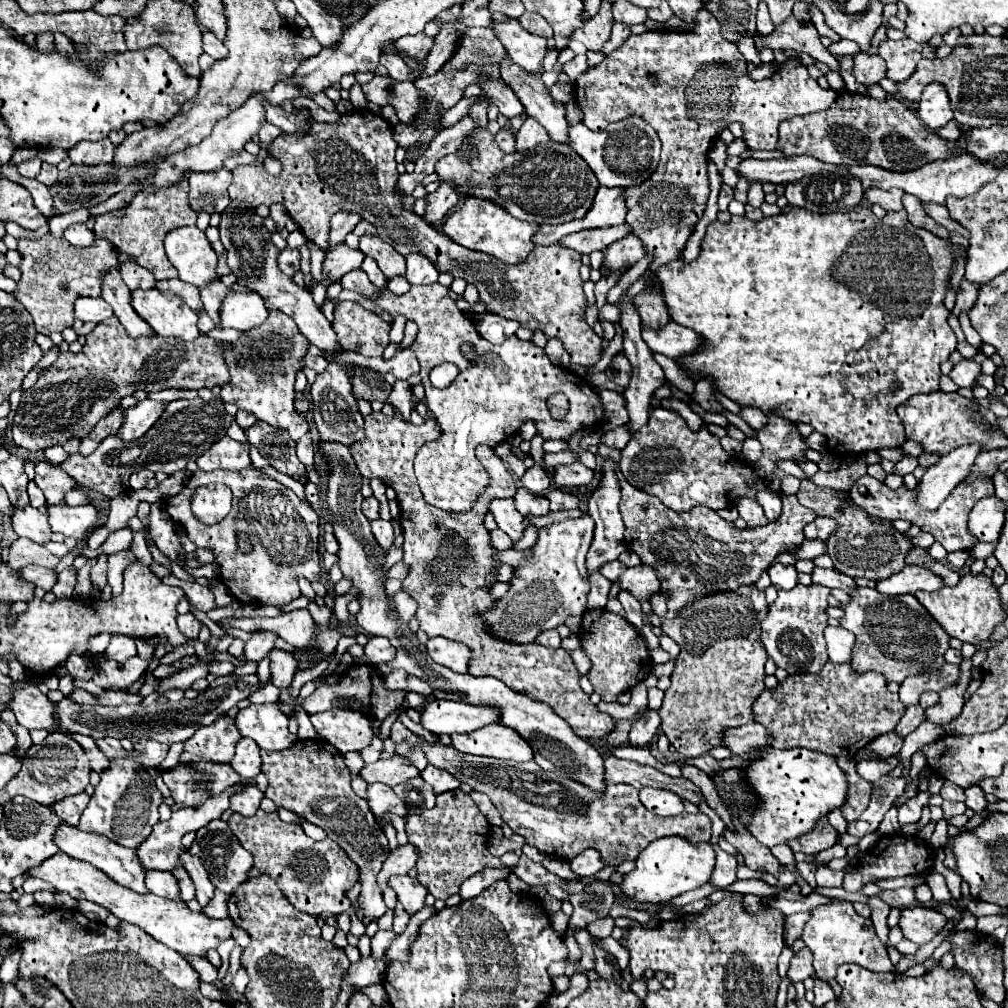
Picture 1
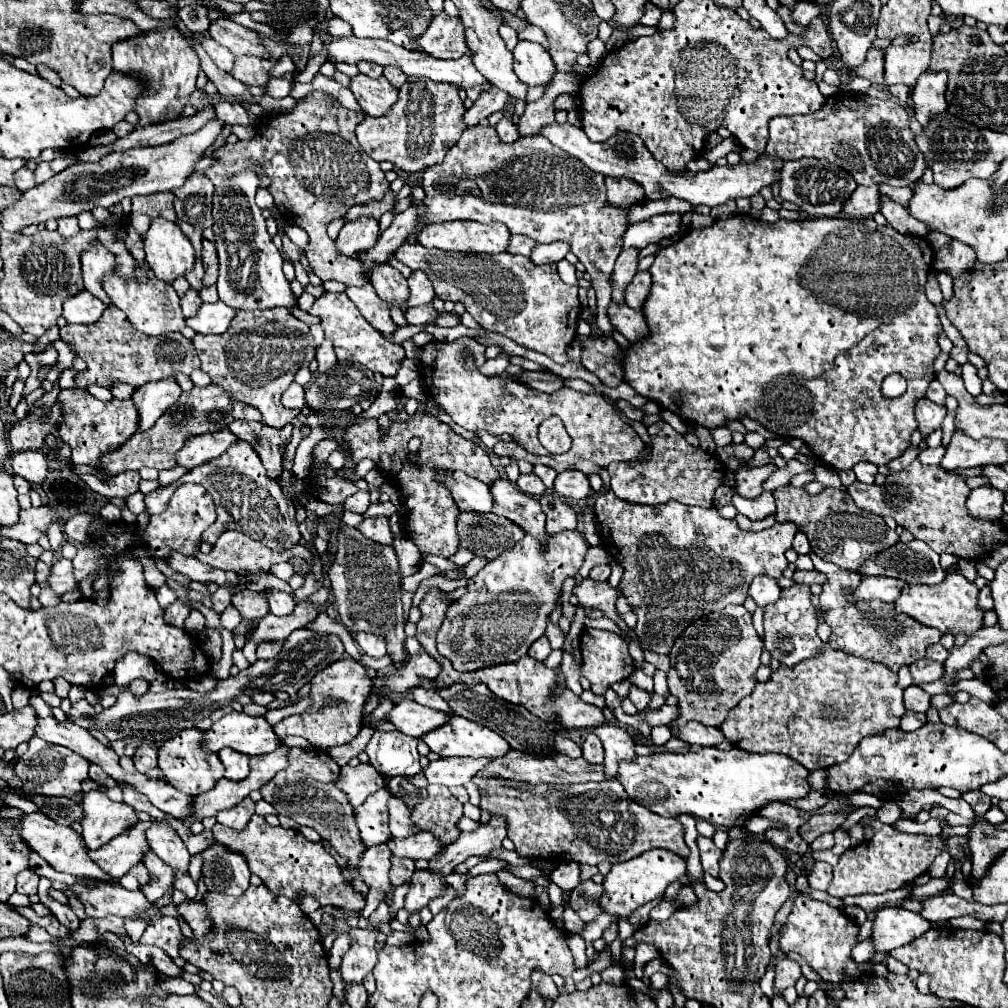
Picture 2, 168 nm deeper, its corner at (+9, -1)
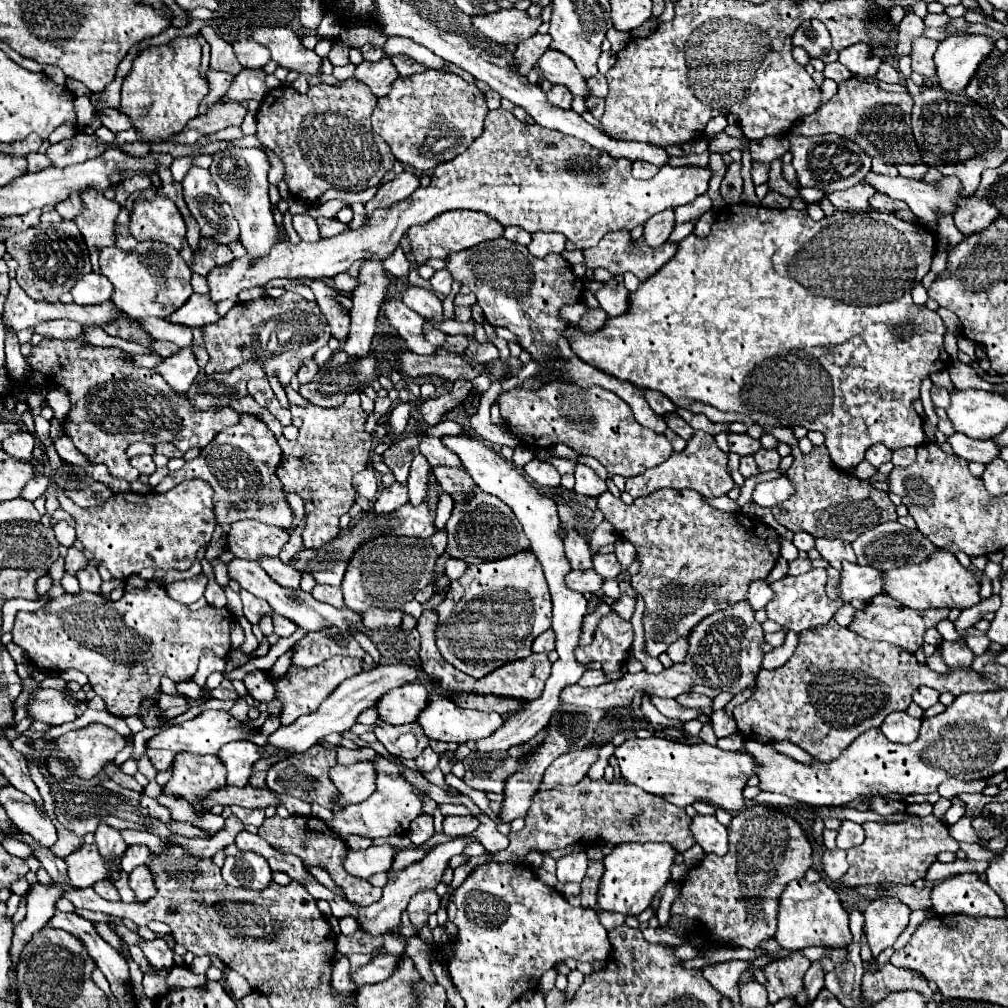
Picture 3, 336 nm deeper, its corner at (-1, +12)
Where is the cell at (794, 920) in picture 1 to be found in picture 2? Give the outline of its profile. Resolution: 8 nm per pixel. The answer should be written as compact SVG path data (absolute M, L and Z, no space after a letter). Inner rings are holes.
M769 967L760 980L760 986L762 988L762 991L769 998L769 1000L771 1000L774 995L774 968L775 967Z

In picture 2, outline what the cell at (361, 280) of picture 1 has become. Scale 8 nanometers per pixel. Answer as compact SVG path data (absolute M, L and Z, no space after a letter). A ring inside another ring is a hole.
M370 284L360 288L346 288L348 298L354 302L354 306L362 312L362 316L388 340L392 340L392 334L398 330L394 320L390 318L388 304L382 302Z

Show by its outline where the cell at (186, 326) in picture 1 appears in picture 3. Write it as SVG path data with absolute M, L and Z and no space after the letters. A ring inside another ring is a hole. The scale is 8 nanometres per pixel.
M146 241L138 243L134 251L122 251L118 247L102 249L100 271L114 285L112 303L132 317L168 317L192 295L192 271L170 245L156 245L154 241Z

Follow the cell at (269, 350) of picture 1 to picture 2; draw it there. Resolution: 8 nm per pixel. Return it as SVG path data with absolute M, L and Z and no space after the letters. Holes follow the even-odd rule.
M274 308L274 310L258 310L258 312L248 312L248 310L240 310L234 318L234 322L258 322L254 328L246 328L240 330L238 334L230 334L230 332L224 332L224 334L218 334L218 336L202 336L202 334L196 334L192 344L200 356L200 370L206 372L212 380L212 384L218 384L222 386L224 390L232 392L232 398L238 400L238 402L246 402L246 404L252 404L256 406L260 412L262 412L262 422L266 426L272 426L272 428L282 428L286 426L288 422L292 422L292 418L298 414L298 412L290 412L282 406L280 402L280 396L282 392L292 384L296 372L302 368L302 366L308 366L314 356L316 356L316 346L314 346L314 338L310 334L310 328L296 320L288 310L282 310L282 308Z

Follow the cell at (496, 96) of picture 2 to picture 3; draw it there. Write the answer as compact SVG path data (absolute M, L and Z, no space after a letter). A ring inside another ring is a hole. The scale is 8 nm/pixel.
M534 35L522 43L516 45L514 51L514 59L512 59L512 69L516 69L516 73L520 75L528 75L532 71L532 67L536 65L536 57L540 53L544 53L544 49L550 45L552 37L550 35Z

